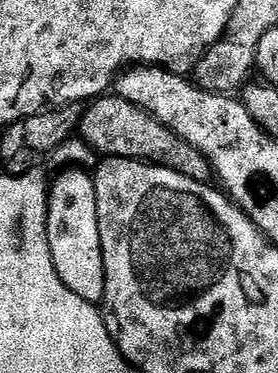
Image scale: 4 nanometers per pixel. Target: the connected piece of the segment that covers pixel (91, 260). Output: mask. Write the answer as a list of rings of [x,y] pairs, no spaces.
[[[69,168],[49,186],[49,245],[59,278],[71,294],[100,305],[105,297],[103,250],[99,242],[99,210],[95,206],[95,182],[81,168]]]

